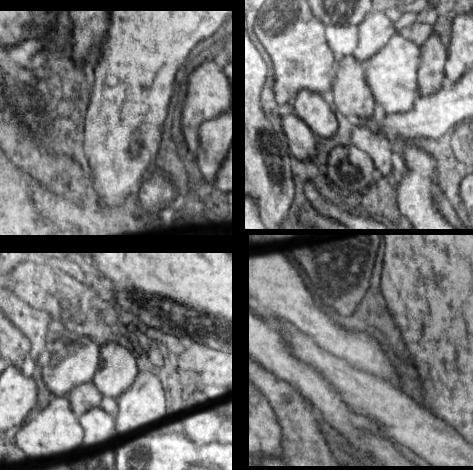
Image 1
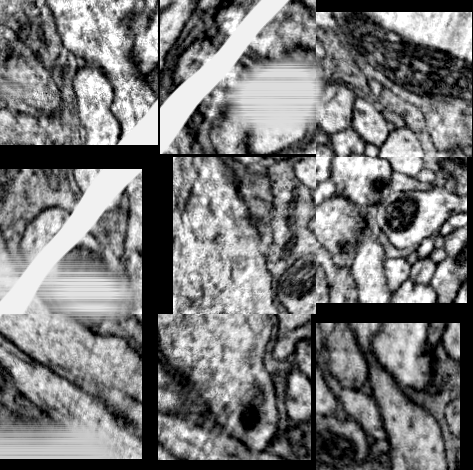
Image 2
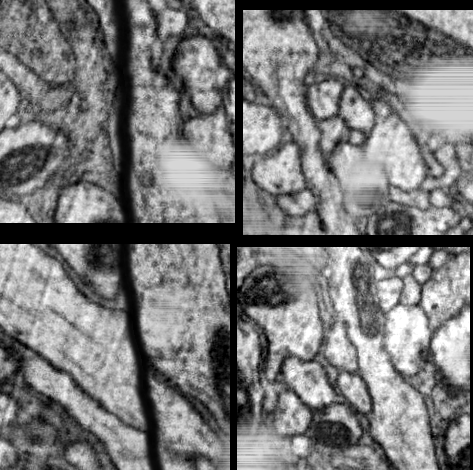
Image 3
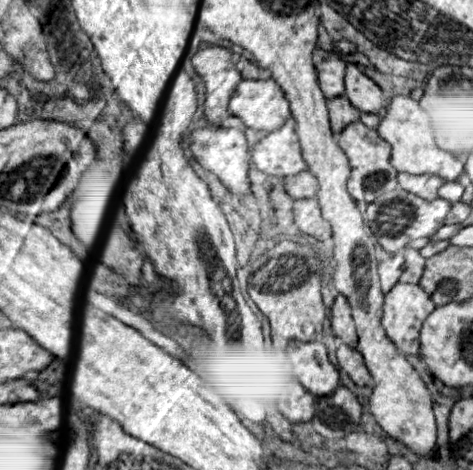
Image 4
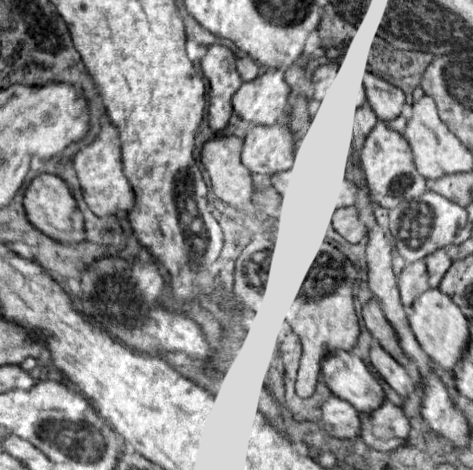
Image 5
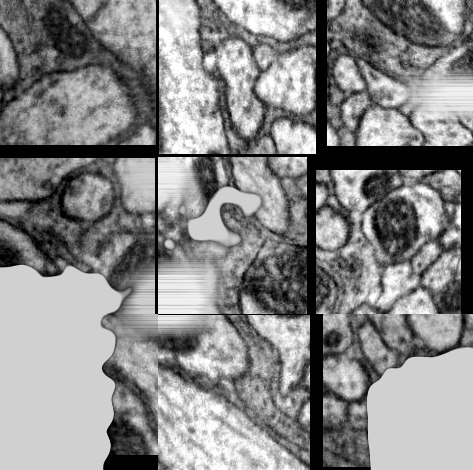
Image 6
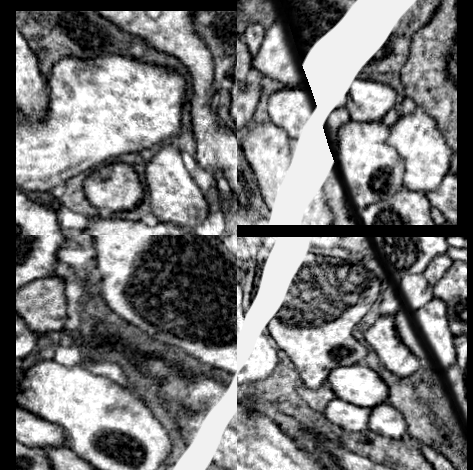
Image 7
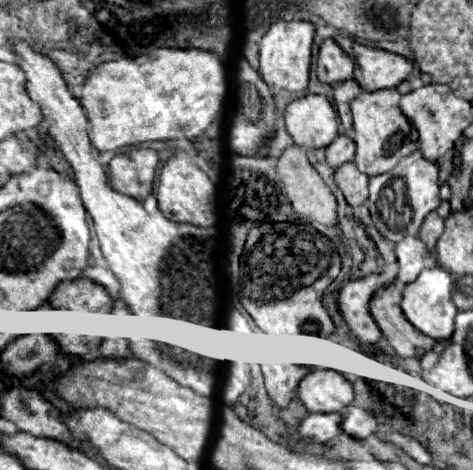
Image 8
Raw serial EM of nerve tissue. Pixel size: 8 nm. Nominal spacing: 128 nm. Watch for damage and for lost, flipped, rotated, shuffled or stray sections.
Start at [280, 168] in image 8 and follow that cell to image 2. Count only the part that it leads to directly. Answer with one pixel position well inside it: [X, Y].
[229, 137]

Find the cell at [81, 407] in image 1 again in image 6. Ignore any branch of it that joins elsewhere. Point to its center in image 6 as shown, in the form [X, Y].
[355, 105]

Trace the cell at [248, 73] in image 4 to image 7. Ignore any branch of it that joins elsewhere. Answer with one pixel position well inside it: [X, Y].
[254, 36]

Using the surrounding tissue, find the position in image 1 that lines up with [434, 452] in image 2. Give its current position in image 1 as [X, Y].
[436, 176]

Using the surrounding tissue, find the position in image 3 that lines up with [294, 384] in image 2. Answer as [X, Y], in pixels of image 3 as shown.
[279, 399]

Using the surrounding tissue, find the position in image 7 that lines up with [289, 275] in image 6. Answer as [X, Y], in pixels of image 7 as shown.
[314, 289]

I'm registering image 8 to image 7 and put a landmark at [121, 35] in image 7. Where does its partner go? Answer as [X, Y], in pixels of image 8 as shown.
[148, 41]

